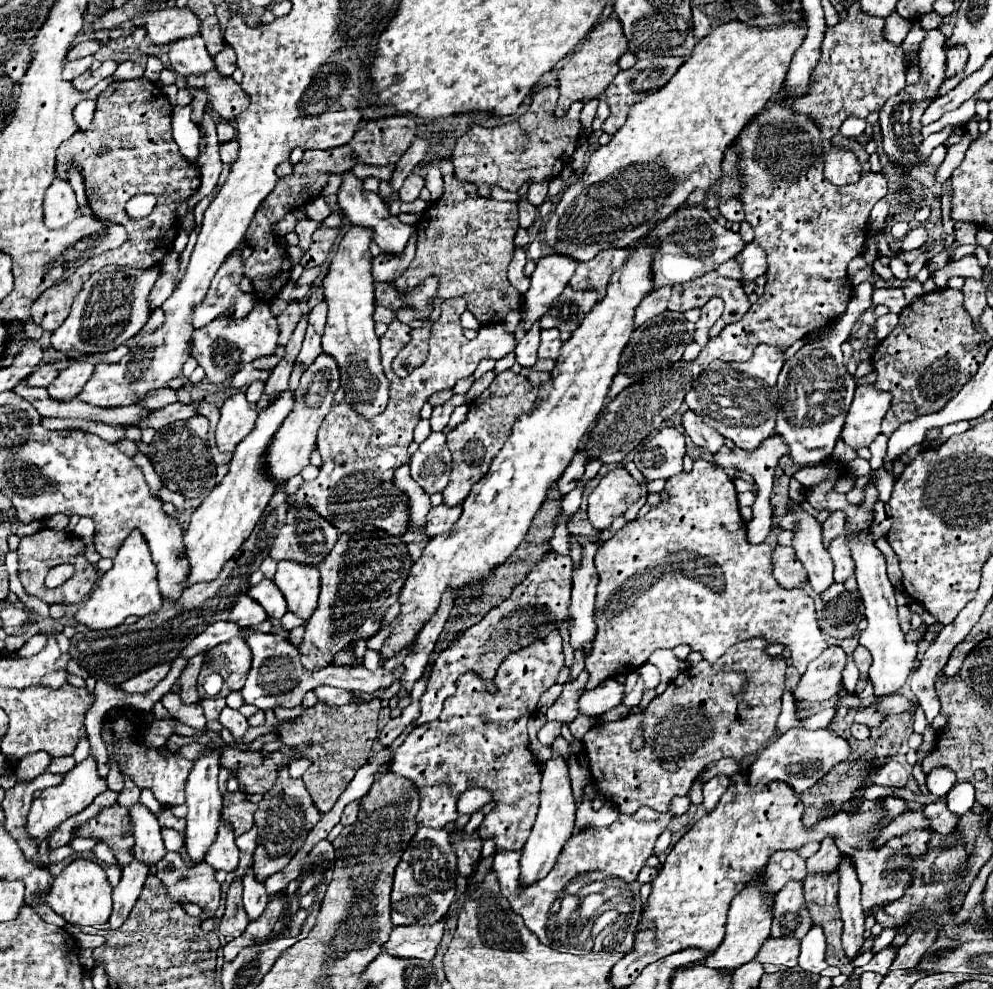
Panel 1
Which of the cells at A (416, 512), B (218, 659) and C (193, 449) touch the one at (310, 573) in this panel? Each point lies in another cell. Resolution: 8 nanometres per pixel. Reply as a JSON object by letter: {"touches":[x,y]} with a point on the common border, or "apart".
{"A":"apart","B":"apart","C":"apart"}

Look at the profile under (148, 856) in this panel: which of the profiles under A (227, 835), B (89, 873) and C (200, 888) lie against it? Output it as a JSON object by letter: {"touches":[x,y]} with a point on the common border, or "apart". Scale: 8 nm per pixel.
{"A":"apart","B":"apart","C":{"touches":[161,859]}}

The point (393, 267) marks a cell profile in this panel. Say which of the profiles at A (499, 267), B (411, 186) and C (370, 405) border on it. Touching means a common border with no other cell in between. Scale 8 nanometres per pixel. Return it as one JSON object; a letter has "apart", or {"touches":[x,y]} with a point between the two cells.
{"A":{"touches":[411,260]},"B":"apart","C":{"touches":[370,272]}}

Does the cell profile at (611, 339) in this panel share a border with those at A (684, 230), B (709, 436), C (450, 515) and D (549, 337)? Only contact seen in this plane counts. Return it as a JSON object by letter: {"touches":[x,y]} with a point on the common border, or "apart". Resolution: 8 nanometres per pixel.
{"A":{"touches":[650,264]},"B":"apart","C":{"touches":[452,525]},"D":{"touches":[559,351]}}

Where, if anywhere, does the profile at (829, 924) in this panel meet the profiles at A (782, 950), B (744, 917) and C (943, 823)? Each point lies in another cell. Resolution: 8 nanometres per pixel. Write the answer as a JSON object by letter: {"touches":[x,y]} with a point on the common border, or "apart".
{"A":"apart","B":"apart","C":"apart"}

